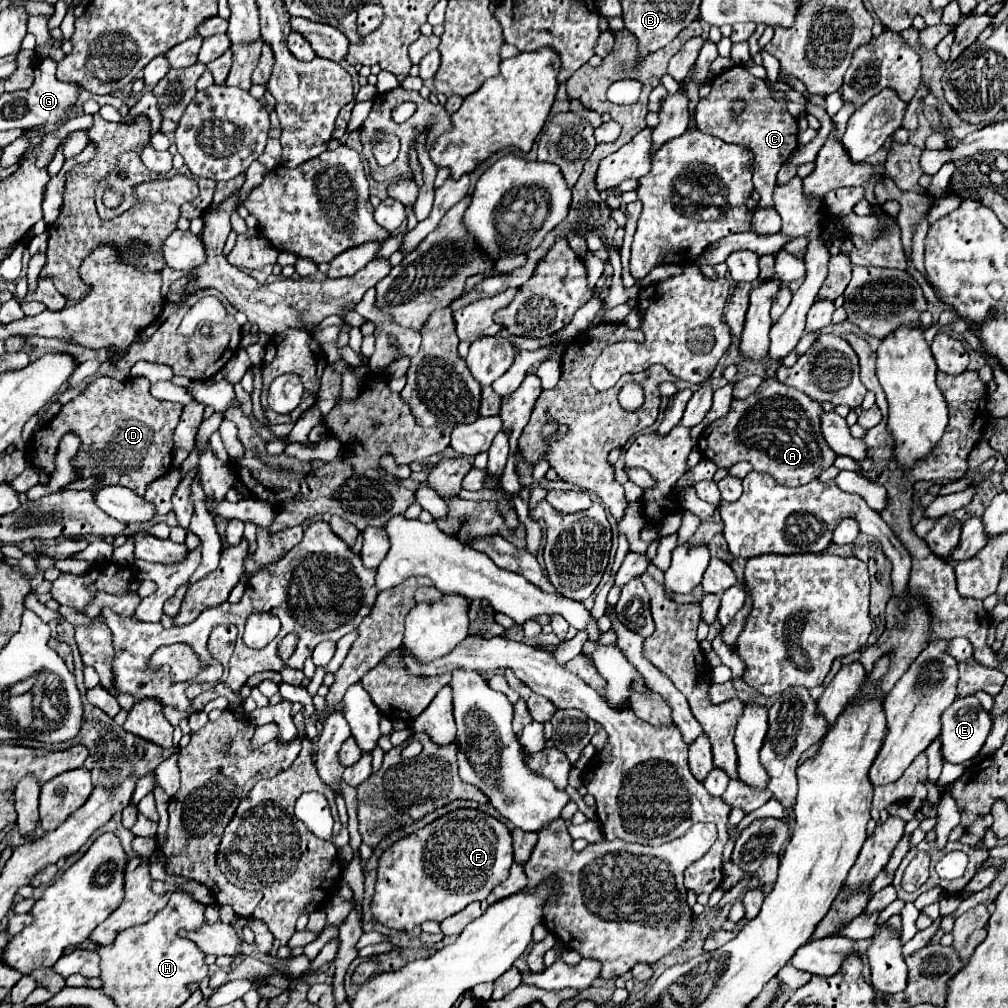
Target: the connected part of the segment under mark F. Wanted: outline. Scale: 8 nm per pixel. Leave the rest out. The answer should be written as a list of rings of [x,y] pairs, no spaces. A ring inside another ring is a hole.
[[[457,809],[449,815],[433,821],[421,831],[397,841],[383,857],[379,859],[379,875],[373,897],[373,917],[391,929],[411,931],[425,921],[437,921],[459,913],[473,901],[483,901],[499,883],[503,883],[509,875],[509,867],[513,865],[513,839],[509,829],[477,809]]]

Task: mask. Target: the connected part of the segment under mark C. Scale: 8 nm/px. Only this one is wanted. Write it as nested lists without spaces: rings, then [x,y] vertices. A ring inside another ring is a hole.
[[[735,65],[711,81],[711,95],[701,99],[697,105],[697,129],[713,135],[725,143],[745,145],[755,155],[755,171],[753,171],[753,185],[761,195],[759,207],[773,205],[773,189],[777,183],[777,171],[789,159],[789,155],[797,149],[797,121],[785,111],[781,113],[781,103],[771,97],[771,91],[763,83],[763,79],[753,77],[743,65]],[[743,99],[747,103],[745,111],[739,115],[737,121],[731,119],[731,101]]]

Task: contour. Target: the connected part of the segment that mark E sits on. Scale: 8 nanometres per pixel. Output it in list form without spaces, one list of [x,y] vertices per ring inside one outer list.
[[[977,697],[955,699],[941,715],[941,753],[945,763],[971,761],[991,729],[991,715],[983,711]]]

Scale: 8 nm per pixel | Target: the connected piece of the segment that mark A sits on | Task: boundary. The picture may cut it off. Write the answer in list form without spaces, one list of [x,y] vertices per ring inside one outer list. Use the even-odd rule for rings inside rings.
[[[765,379],[755,393],[747,399],[733,399],[729,413],[703,429],[699,449],[719,469],[729,469],[745,459],[755,471],[773,475],[777,483],[799,487],[817,479],[837,457],[821,435],[821,413],[821,405],[805,393],[775,379]]]

